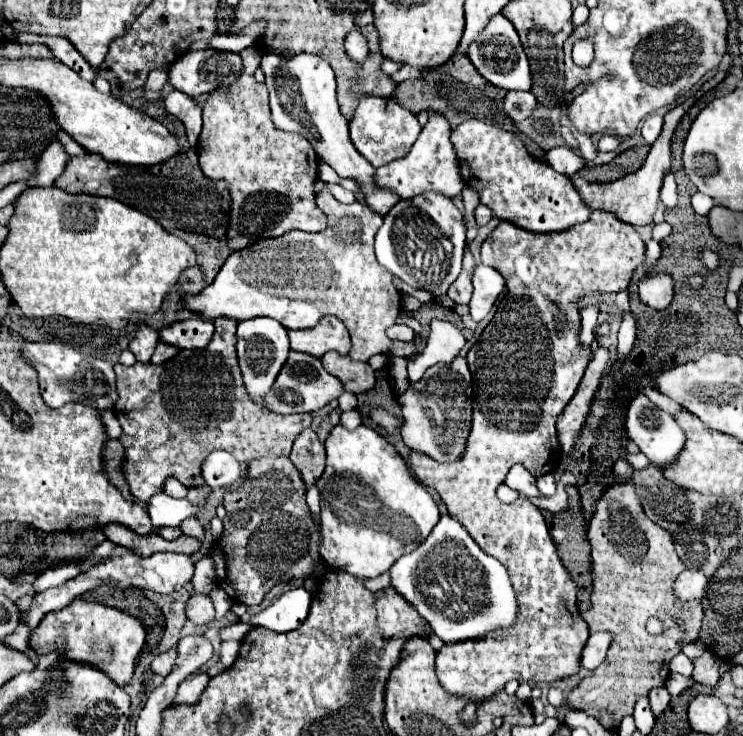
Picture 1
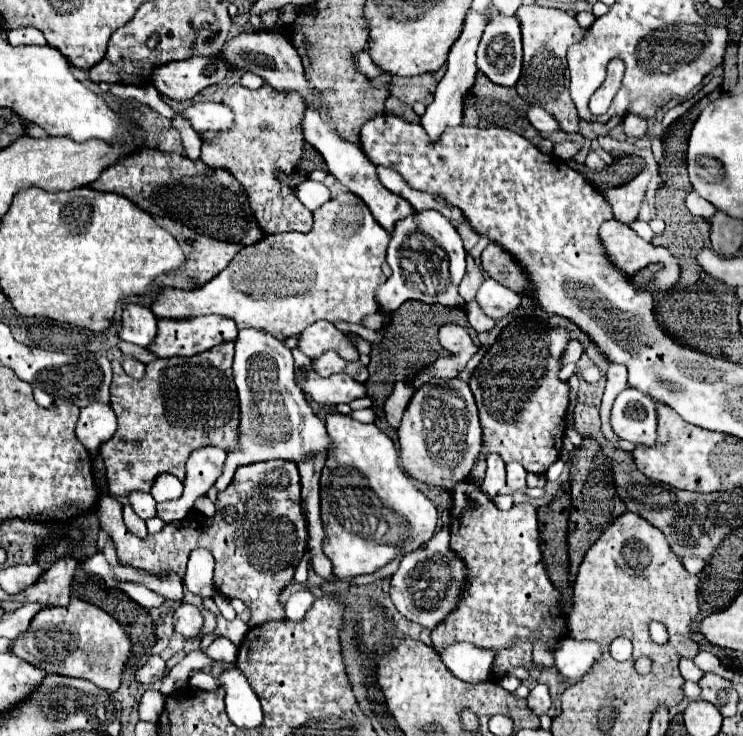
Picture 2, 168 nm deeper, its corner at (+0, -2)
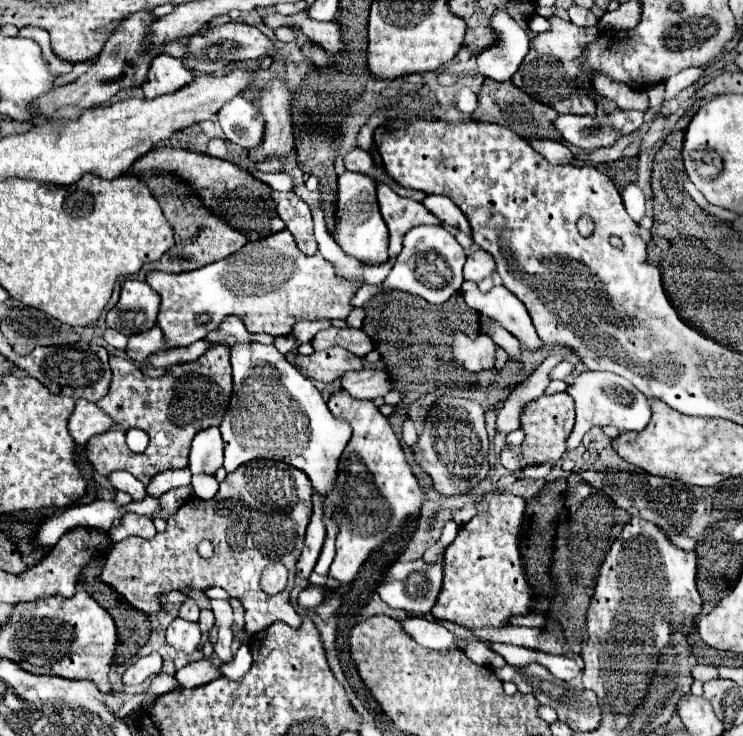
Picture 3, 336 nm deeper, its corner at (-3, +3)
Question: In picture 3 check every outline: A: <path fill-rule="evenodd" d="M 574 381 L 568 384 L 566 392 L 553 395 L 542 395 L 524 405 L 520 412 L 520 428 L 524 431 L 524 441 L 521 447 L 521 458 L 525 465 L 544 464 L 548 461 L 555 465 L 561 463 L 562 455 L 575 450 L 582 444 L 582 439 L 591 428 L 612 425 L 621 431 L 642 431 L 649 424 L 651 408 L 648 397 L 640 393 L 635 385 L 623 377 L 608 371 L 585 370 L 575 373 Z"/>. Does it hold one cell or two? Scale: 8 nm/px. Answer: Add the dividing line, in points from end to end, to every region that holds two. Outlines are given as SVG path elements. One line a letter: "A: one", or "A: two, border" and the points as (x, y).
A: two, border (565, 392), (572, 398), (575, 412), (573, 428), (566, 441), (568, 451)

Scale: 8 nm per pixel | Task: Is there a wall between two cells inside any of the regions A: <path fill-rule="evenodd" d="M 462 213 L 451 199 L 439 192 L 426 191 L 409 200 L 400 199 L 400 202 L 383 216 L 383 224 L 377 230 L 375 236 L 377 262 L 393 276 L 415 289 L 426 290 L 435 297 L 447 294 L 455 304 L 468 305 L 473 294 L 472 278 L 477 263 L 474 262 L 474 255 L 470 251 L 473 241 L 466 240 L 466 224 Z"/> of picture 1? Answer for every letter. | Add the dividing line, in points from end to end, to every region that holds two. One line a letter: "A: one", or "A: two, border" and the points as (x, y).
A: two, border (466, 240), (459, 274), (449, 285), (447, 293)

